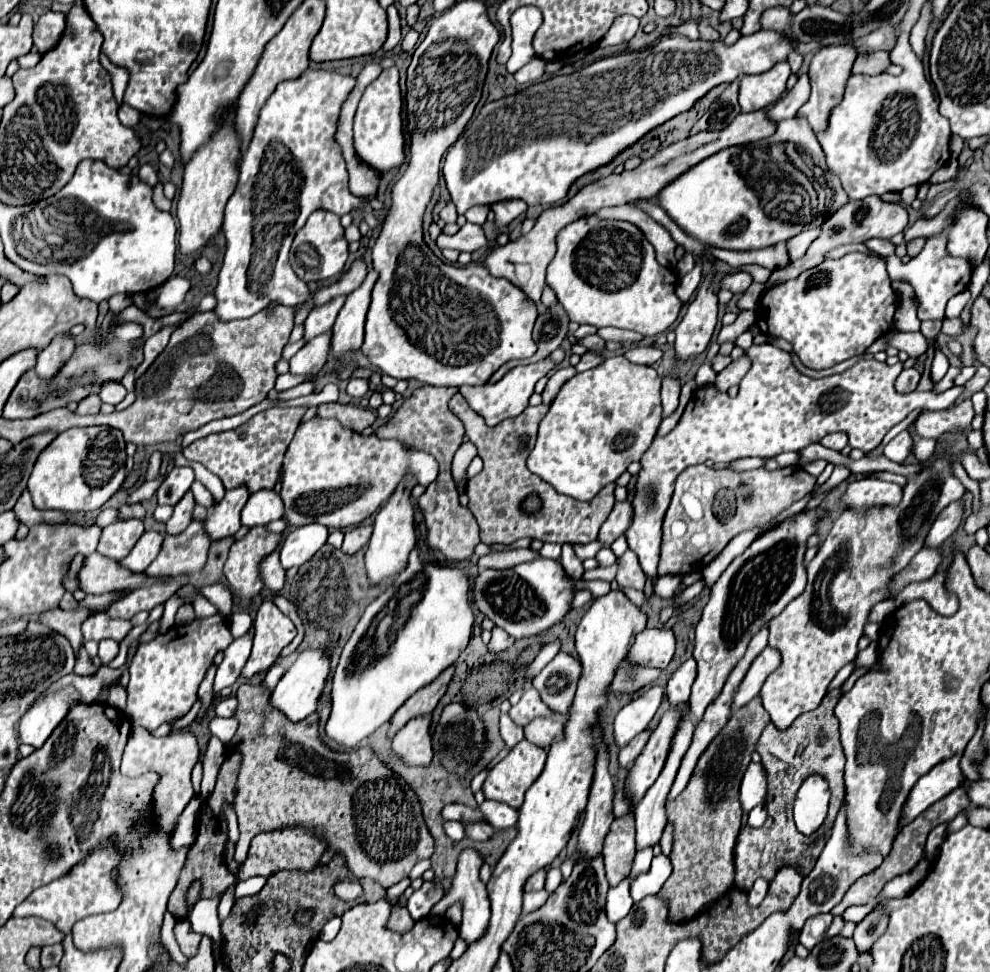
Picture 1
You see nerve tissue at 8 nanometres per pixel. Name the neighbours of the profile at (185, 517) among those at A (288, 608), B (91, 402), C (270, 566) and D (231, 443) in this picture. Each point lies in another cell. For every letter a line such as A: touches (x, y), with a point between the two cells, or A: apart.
A: apart
B: apart
C: apart
D: apart

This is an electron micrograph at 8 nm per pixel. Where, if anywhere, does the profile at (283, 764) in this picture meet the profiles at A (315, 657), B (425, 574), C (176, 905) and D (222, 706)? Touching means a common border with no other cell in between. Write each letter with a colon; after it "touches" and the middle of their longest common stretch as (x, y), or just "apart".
A: touches (282, 713)
B: touches (350, 749)
C: touches (238, 770)
D: touches (235, 708)

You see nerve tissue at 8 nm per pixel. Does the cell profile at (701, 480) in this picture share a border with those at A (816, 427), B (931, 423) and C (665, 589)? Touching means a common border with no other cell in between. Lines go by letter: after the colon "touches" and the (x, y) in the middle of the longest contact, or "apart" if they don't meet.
A: touches (666, 511)
B: apart
C: touches (670, 573)

